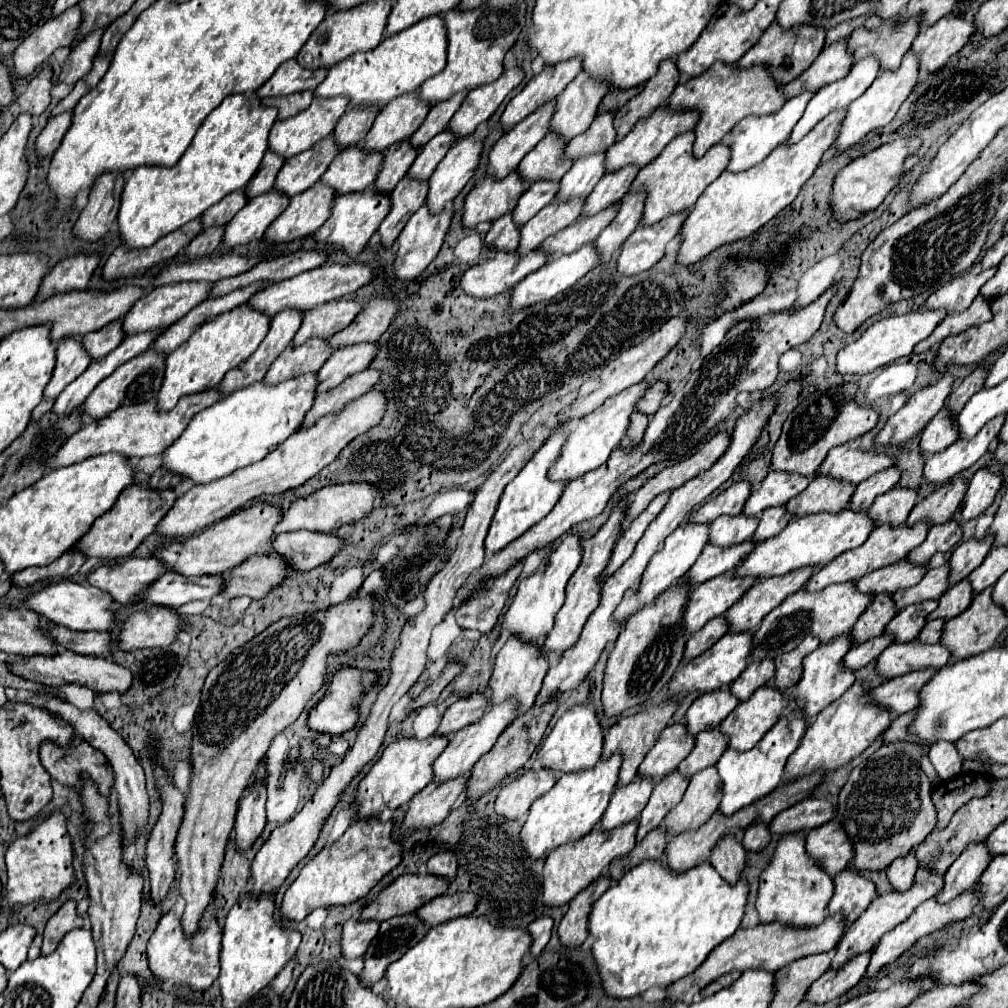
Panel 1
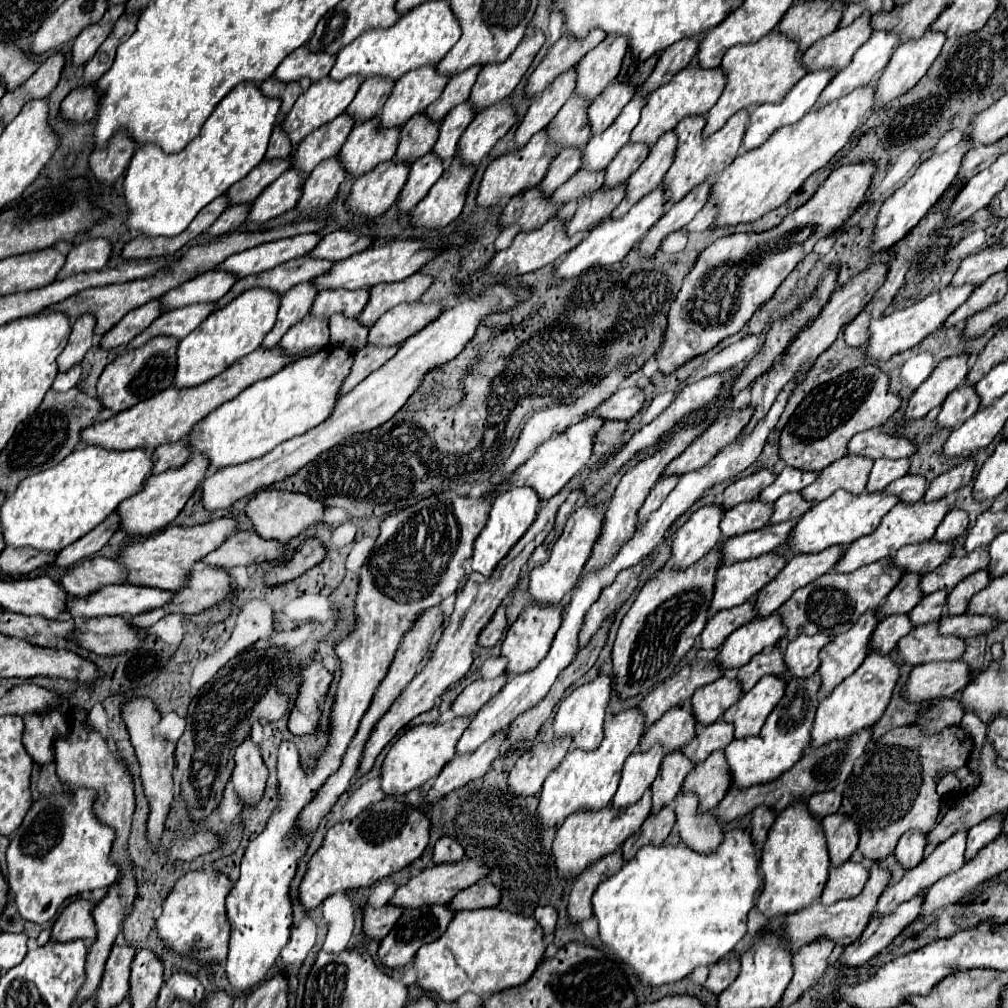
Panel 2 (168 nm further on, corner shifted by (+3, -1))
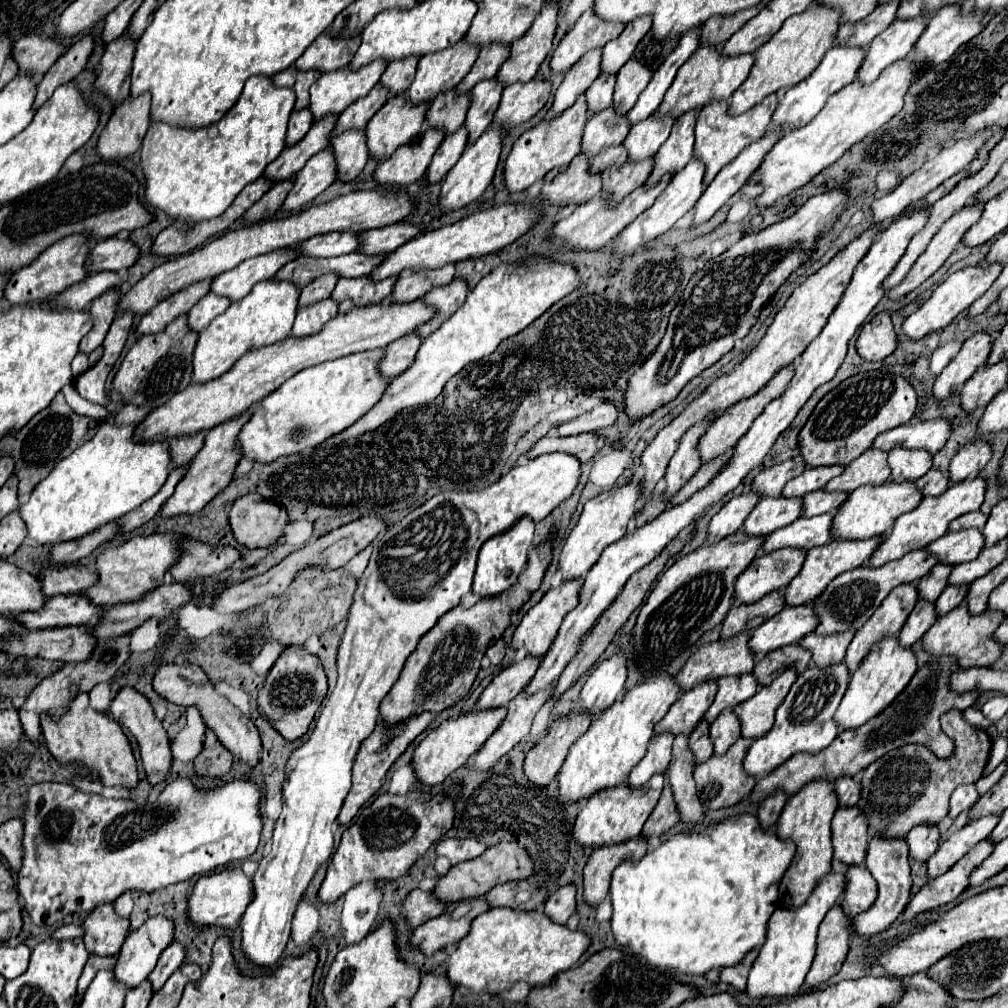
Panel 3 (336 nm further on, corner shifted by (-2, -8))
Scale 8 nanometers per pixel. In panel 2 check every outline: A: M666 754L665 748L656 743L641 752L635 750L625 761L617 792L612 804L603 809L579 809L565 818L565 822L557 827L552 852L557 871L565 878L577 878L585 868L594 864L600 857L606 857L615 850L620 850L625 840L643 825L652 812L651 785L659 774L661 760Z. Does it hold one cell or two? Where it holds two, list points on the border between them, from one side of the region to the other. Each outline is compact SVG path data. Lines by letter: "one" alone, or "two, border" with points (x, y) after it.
A: two, border (650, 788), (635, 802), (624, 807), (612, 804)

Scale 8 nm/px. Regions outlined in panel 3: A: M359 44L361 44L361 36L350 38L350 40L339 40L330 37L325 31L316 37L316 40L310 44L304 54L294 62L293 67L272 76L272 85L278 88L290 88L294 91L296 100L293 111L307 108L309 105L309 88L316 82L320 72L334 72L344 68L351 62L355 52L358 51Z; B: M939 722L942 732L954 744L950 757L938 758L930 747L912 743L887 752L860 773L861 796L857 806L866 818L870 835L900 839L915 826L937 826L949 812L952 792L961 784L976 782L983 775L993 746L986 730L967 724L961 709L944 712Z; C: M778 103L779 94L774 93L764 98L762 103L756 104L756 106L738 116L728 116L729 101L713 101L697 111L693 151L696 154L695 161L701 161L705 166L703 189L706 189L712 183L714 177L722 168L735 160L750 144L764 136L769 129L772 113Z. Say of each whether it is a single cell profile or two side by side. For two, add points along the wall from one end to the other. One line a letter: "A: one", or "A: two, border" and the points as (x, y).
A: two, border (293, 67), (295, 66), (300, 70), (315, 69), (319, 72)
B: one
C: one

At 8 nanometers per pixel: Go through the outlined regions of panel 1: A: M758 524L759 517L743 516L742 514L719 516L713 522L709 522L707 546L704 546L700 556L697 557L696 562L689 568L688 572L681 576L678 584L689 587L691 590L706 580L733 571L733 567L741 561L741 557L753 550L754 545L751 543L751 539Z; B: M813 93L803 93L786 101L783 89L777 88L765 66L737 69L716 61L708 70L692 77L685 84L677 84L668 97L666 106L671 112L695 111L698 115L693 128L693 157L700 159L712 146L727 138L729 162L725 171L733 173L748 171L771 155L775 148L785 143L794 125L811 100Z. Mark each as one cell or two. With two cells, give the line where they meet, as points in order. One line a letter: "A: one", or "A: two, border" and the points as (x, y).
A: two, border (750, 540), (747, 539), (732, 547), (719, 547), (712, 543), (707, 544)
B: two, border (786, 102), (772, 113), (747, 115), (728, 133), (727, 138)

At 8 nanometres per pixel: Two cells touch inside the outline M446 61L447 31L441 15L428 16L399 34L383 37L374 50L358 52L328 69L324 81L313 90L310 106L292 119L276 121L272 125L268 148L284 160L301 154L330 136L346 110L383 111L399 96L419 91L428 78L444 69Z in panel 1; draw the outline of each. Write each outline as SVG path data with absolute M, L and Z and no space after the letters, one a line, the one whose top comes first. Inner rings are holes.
M441 15L428 16L424 20L413 24L410 28L388 38L383 37L378 47L368 52L358 52L350 56L347 60L342 60L339 64L328 69L328 74L324 77L315 90L313 97L319 99L336 99L337 96L347 98L352 110L377 110L383 111L392 100L399 99L399 96L411 95L420 90L424 82L432 76L440 73L444 69L447 61L447 31L445 22Z
M337 96L336 99L319 99L313 97L312 102L306 110L299 115L292 116L292 119L284 121L276 121L272 125L268 135L268 148L274 154L280 155L284 160L288 160L296 154L301 154L305 150L309 150L314 144L330 136L338 122L338 119L346 112L351 110L347 98Z

